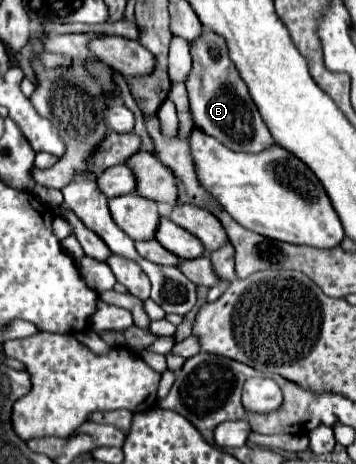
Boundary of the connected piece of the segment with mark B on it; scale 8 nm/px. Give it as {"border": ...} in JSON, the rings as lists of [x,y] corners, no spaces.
{"border":[[[202,28],[200,40],[190,44],[190,56],[192,70],[186,76],[186,88],[196,126],[232,150],[260,152],[272,146],[272,134],[268,132],[268,126],[264,124],[252,96],[248,94],[244,80],[240,80],[240,72],[236,72],[236,66],[228,56],[228,44],[224,44],[216,32]]]}

